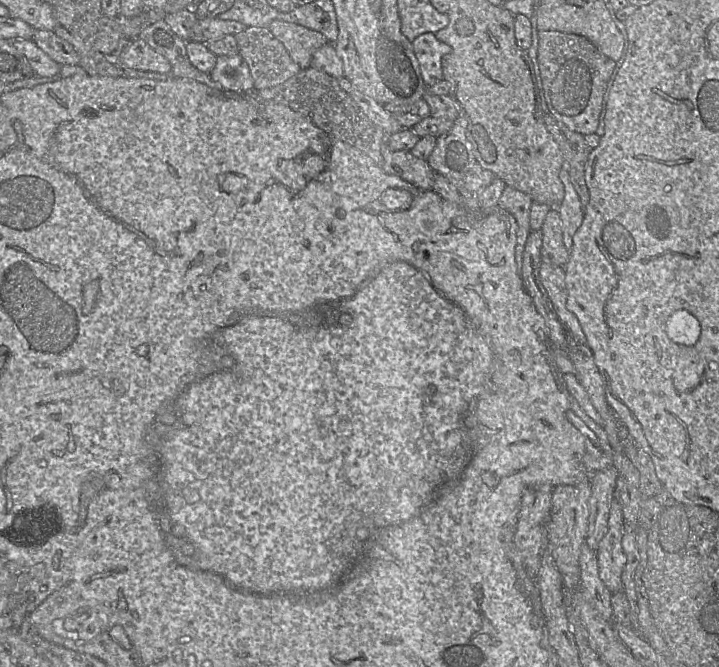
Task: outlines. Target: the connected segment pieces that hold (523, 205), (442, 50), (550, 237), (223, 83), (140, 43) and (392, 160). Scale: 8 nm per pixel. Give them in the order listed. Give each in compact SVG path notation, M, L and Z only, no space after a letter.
M506 186L504 188L498 201L498 207L512 214L517 223L516 261L518 263L518 271L521 276L521 282L523 282L523 253L528 236L531 232L529 216L532 203L533 200L528 194L510 186Z
M431 32L419 35L411 43L427 87L443 80L441 59L452 52L451 46L439 41Z
M551 208L547 213L541 228L542 262L565 268L569 260L569 252L563 242L561 219L557 208Z
M240 54L218 56L210 77L225 90L255 91L249 67Z
M135 38L124 47L120 59L124 65L132 69L169 75L171 72L170 62L140 38Z
M387 139L382 145L381 152L383 156L382 169L384 172L390 175L398 176L421 190L433 189L435 172L432 170L426 160L415 157L410 151L391 150L387 144Z

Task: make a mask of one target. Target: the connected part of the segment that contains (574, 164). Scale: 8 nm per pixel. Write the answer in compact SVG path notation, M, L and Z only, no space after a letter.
M549 113L544 117L544 123L559 146L570 181L584 212L589 202L589 192L584 176L585 166L592 149L586 144L584 135L570 130Z

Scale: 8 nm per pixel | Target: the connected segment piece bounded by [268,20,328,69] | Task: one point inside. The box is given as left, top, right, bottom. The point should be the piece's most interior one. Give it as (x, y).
(300, 42)

